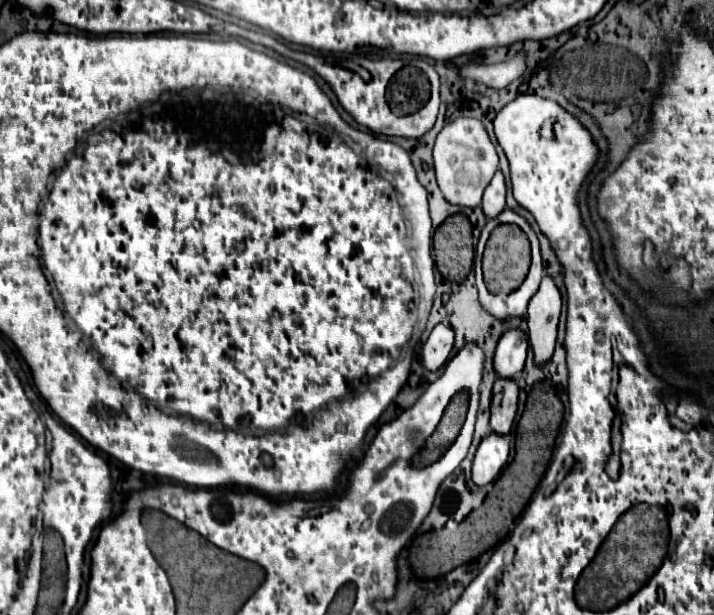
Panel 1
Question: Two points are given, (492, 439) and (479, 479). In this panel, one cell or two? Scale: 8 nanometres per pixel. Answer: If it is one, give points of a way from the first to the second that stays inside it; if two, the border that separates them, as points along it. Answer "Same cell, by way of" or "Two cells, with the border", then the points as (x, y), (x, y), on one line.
Same cell, by way of (489, 461)

